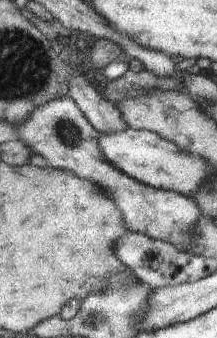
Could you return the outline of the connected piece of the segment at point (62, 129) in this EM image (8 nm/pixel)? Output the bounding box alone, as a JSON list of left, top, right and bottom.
[17,97,201,251]

